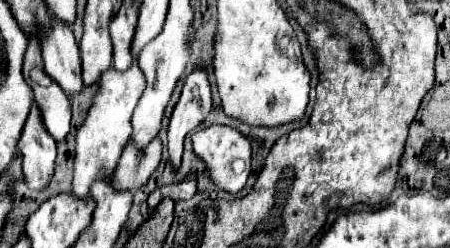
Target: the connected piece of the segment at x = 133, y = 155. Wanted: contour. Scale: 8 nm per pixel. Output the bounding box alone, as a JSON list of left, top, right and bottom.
[113,135,163,191]

